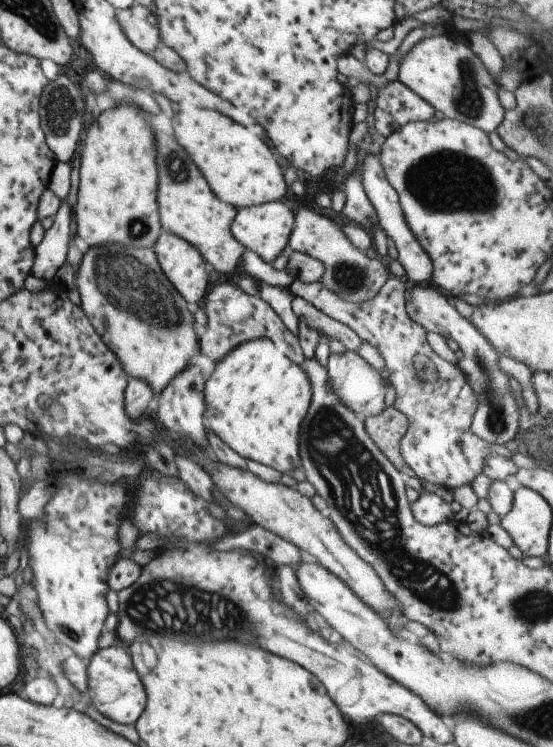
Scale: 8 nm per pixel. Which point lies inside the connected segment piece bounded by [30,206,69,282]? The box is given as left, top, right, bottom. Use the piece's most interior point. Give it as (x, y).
(49, 254)

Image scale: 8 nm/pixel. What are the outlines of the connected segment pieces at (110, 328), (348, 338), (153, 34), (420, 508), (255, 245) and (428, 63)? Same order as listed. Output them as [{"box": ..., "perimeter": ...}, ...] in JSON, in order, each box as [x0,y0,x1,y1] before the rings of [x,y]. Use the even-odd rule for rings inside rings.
[{"box":[74,243,198,396],"perimeter":[[[105,243],[82,247],[74,284],[80,307],[129,377],[143,379],[154,396],[198,352],[197,332],[187,302],[167,280],[152,247]]]},{"box":[291,298,362,357],"perimeter":[[[296,298],[291,310],[297,317],[297,340],[304,357],[313,357],[313,351],[319,338],[335,338],[343,348],[357,351],[362,340],[348,326],[329,318],[324,312],[309,302]]]},{"box":[116,4,159,54],"perimeter":[[[132,4],[129,8],[116,11],[116,19],[135,48],[151,54],[159,44],[158,22],[152,9]]]},{"box":[410,493,453,526],"perimeter":[[[420,493],[418,498],[410,503],[410,509],[415,520],[425,526],[433,526],[453,518],[448,503],[434,493]]]},{"box":[230,201,294,265],"perimeter":[[[280,201],[268,202],[254,207],[238,209],[230,224],[231,234],[244,249],[252,250],[271,265],[277,255],[285,248],[291,229],[294,225],[294,212]]]},{"box":[397,31,504,133],"perimeter":[[[438,31],[436,34],[429,34],[419,41],[413,42],[411,46],[401,49],[404,51],[404,56],[398,64],[397,80],[400,83],[403,83],[417,96],[425,99],[425,102],[428,102],[437,112],[442,112],[443,116],[451,120],[464,122],[486,133],[499,126],[504,117],[504,110],[497,99],[497,92],[501,86],[493,80],[493,76],[487,73],[487,69],[469,49],[469,46],[462,44],[455,35]]]}]

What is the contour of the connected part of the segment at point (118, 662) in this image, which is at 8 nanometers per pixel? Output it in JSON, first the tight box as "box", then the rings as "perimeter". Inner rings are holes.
{"box":[84,645,146,725],"perimeter":[[[112,645],[95,651],[84,668],[86,672],[86,696],[103,718],[117,724],[133,725],[146,703],[146,694],[133,668],[130,656],[119,646]]]}

